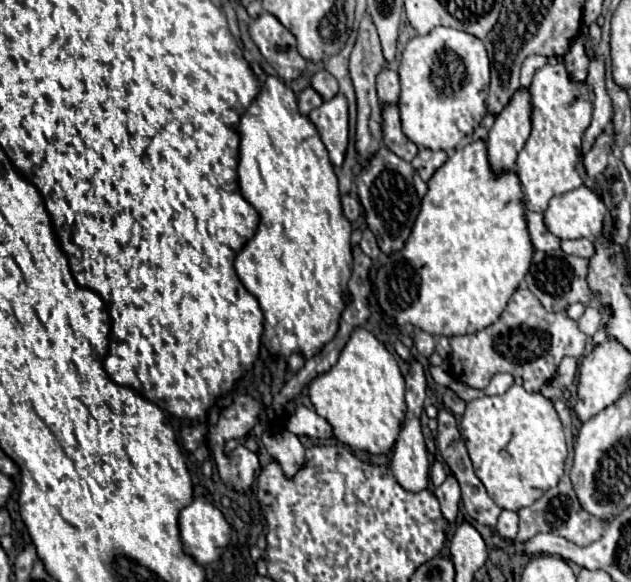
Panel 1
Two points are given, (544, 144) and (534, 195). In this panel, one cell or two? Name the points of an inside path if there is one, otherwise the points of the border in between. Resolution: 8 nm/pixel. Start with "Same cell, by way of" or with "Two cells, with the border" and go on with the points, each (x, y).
Same cell, by way of (538, 184), (531, 191)

